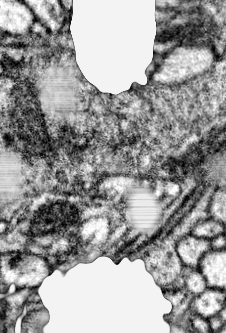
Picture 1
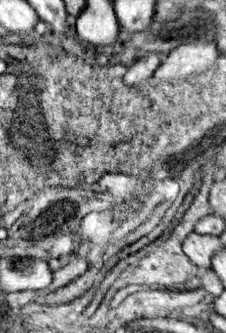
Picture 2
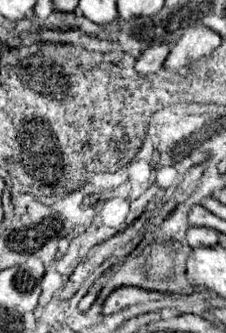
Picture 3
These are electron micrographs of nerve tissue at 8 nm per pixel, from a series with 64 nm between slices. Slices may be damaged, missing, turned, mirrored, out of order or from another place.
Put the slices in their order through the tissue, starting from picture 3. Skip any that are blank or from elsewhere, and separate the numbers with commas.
3, 2, 1

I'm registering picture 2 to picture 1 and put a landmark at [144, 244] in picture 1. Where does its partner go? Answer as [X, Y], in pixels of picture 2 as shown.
[145, 246]

